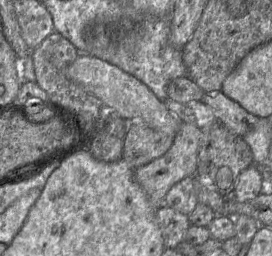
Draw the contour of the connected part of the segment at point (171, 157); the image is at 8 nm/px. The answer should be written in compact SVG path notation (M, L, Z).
M182 122L170 149L161 157L134 170L134 178L146 193L150 203L156 209L164 206L168 191L182 179L195 176L198 165L198 154L205 130L194 124Z

